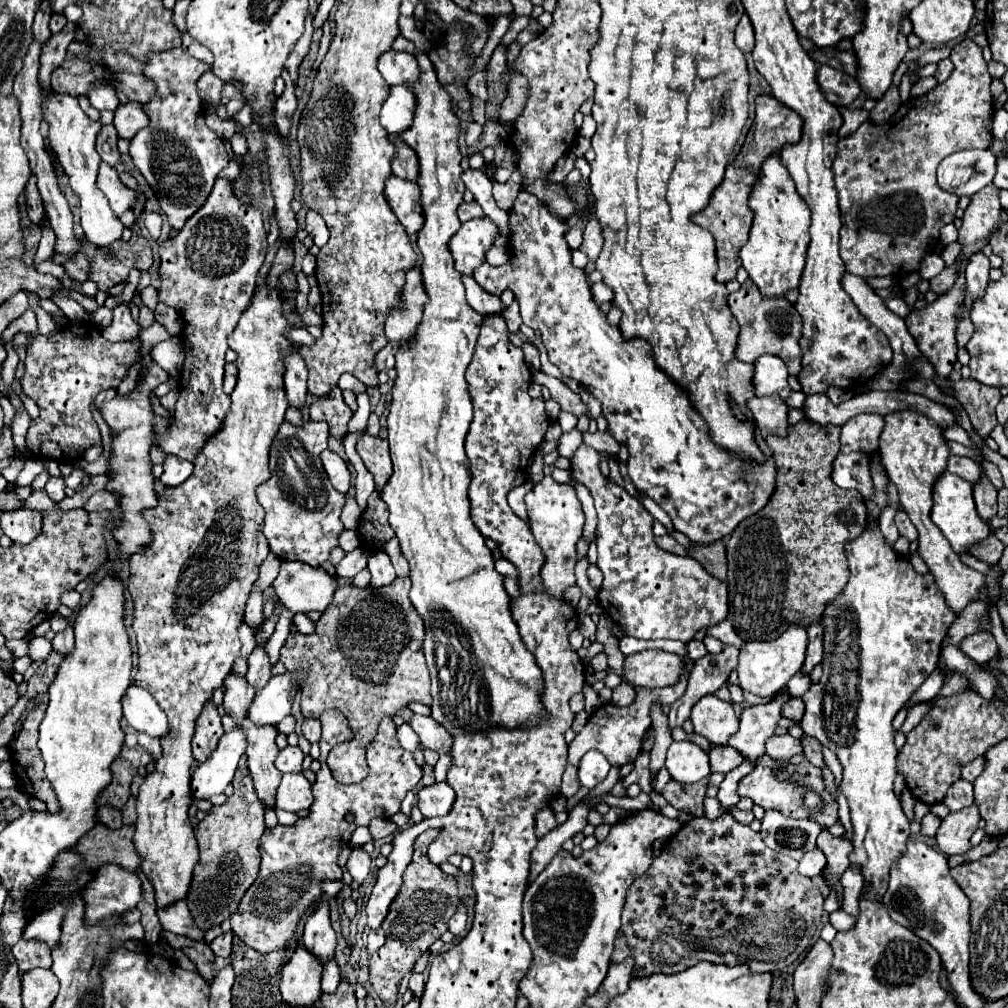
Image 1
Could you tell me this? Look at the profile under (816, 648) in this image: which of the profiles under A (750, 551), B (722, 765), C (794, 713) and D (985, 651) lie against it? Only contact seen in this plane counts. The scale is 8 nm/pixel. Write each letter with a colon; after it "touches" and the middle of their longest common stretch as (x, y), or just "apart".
A: touches (813, 623)
B: apart
C: apart
D: apart

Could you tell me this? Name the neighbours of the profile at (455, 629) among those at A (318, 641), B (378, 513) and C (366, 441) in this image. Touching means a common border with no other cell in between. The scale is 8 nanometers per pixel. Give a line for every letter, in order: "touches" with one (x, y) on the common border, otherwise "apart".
A: touches (423, 639)
B: touches (388, 514)
C: touches (391, 465)

